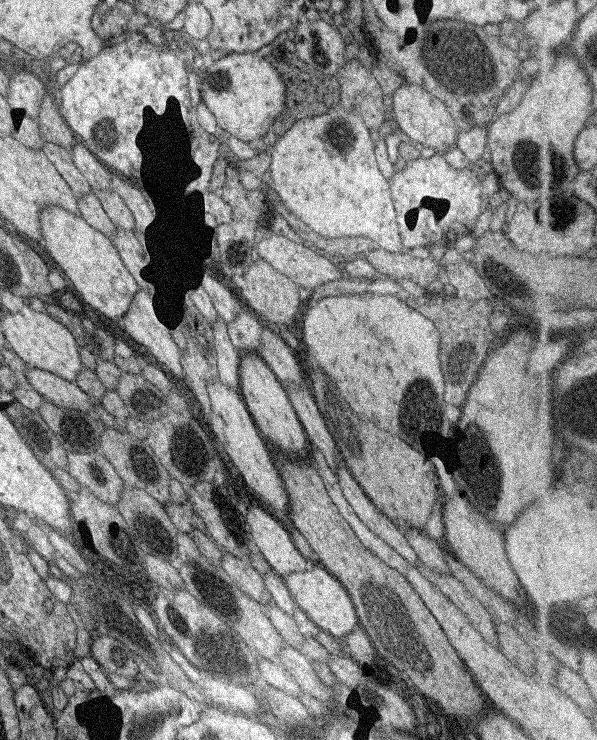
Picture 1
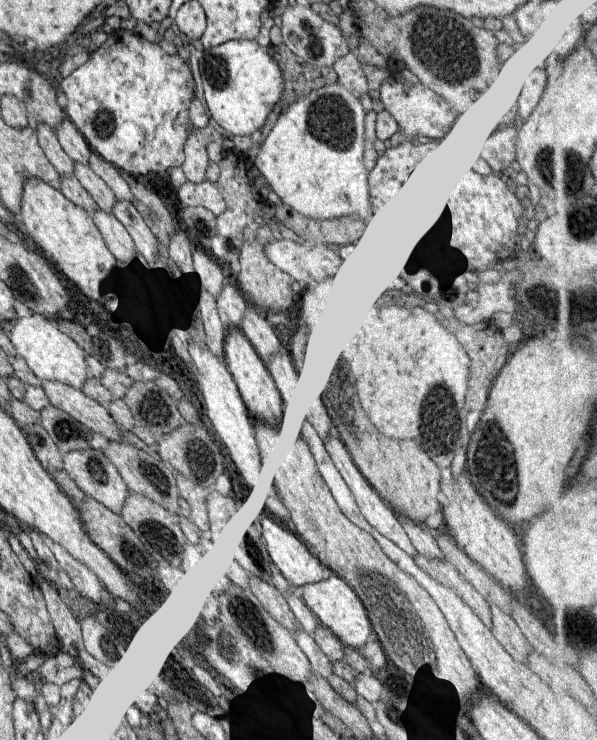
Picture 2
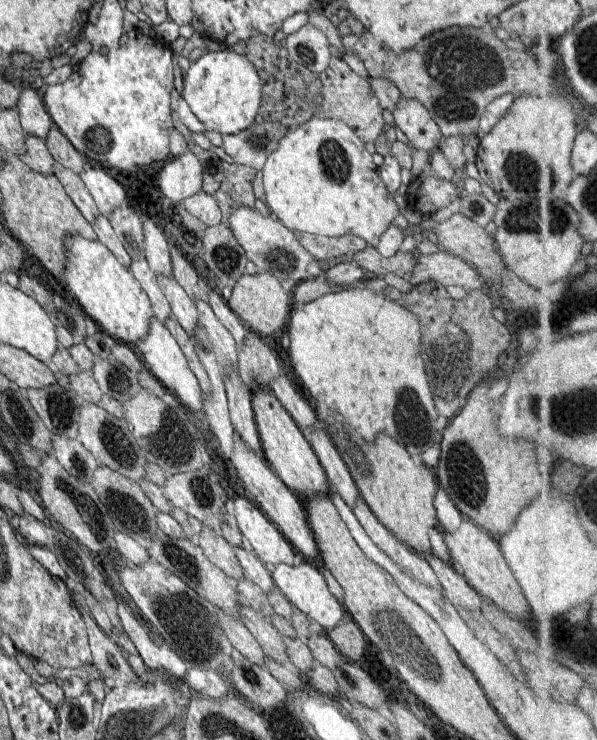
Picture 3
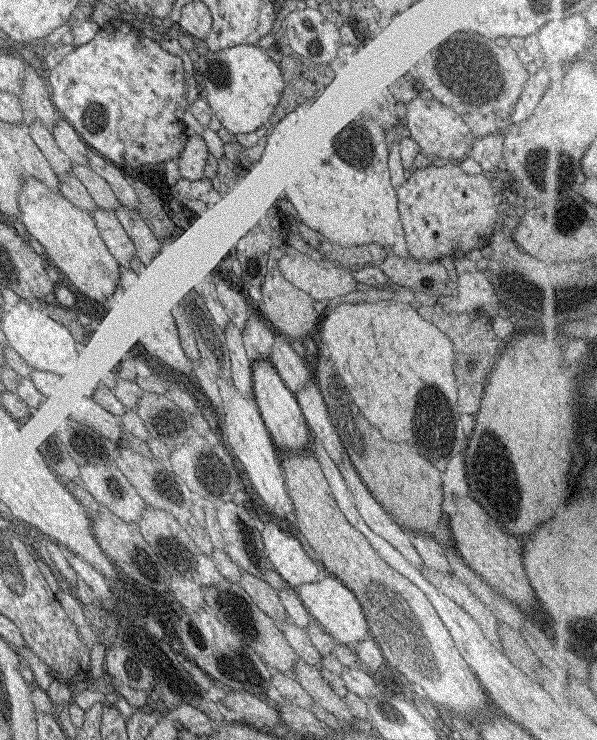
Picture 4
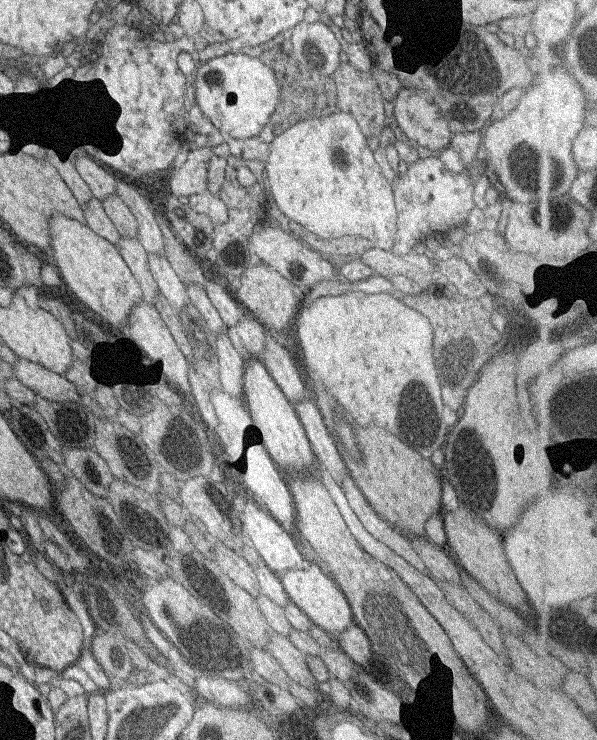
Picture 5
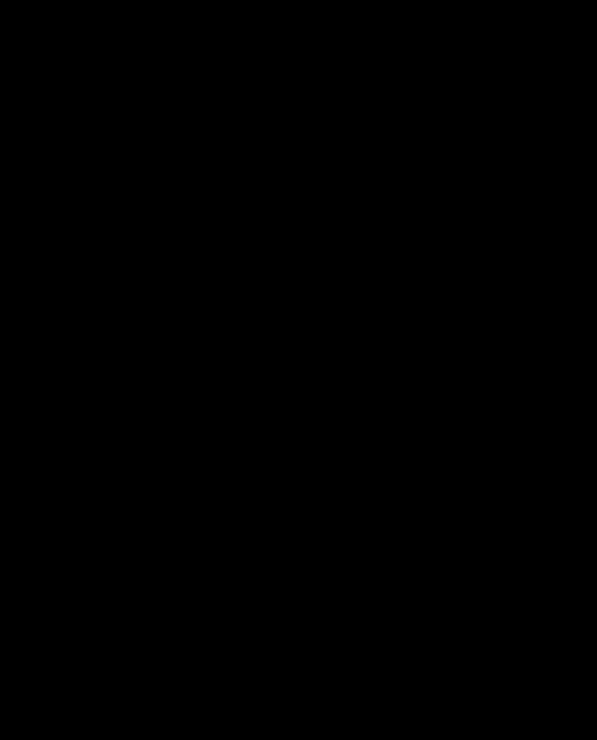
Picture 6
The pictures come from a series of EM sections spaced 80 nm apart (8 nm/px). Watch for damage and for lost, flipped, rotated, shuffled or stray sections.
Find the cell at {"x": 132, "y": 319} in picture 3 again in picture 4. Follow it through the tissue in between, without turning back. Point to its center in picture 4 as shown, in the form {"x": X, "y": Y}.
{"x": 68, "y": 235}

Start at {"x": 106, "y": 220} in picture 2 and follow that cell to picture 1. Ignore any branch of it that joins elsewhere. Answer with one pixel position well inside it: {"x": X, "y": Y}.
{"x": 132, "y": 252}

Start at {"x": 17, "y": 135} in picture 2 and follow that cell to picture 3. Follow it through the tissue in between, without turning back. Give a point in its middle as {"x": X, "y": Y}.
{"x": 37, "y": 210}

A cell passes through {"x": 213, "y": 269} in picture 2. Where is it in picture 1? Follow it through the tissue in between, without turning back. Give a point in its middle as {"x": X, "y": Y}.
{"x": 226, "y": 304}

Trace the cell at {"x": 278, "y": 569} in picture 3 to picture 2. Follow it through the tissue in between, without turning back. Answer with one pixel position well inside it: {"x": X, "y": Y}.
{"x": 335, "y": 604}

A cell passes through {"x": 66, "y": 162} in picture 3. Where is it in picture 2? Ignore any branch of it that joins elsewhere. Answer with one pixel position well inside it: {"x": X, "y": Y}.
{"x": 42, "y": 106}

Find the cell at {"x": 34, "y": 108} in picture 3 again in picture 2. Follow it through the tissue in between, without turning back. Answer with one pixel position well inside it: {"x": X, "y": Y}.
{"x": 11, "y": 79}

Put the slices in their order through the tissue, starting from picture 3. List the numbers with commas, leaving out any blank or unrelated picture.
3, 5, 1, 4, 2

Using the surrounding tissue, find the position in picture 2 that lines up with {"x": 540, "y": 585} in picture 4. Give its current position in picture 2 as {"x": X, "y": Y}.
{"x": 538, "y": 577}

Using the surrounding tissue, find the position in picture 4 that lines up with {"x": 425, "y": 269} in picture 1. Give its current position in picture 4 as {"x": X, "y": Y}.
{"x": 431, "y": 275}

